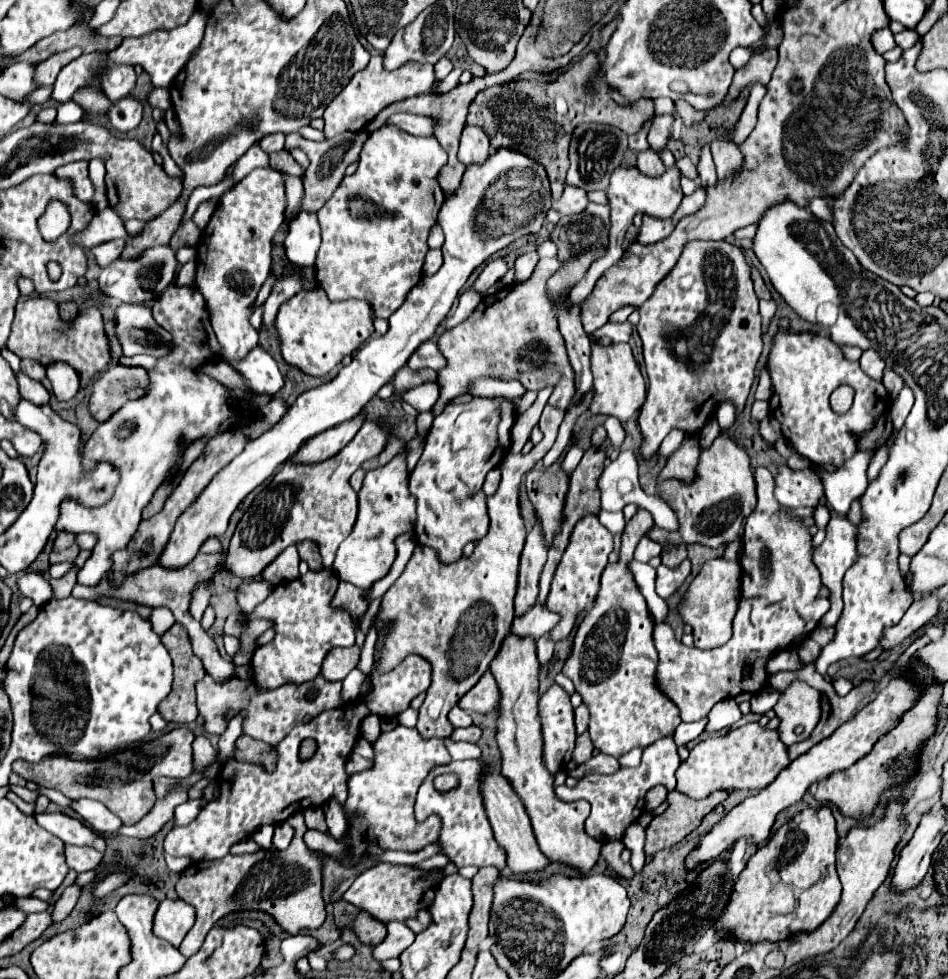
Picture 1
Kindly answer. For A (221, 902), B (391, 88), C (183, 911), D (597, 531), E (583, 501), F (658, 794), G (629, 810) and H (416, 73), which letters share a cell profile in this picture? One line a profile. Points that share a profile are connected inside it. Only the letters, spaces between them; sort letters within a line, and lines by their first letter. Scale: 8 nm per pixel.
A
B H
C
D
E
F
G

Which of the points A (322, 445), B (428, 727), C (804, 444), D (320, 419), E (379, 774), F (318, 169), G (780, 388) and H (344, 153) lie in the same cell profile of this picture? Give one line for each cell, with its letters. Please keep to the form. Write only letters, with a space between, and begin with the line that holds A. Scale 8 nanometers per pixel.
A
B
C G
D
E
F H

